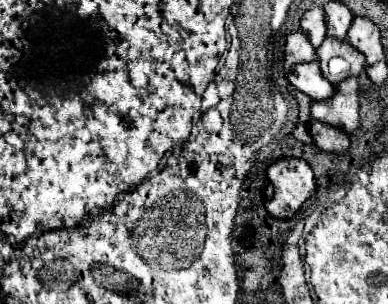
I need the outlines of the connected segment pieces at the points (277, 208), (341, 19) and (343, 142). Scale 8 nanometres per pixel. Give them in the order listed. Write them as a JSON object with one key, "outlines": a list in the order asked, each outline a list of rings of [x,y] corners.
{"outlines":[[[[280,159],[266,169],[266,177],[274,185],[274,197],[264,205],[276,219],[294,217],[302,203],[318,189],[310,165],[302,159]]],[[[330,1],[324,5],[324,11],[326,11],[326,29],[328,29],[326,35],[338,41],[346,41],[346,33],[354,19],[350,9],[340,1]]],[[[314,121],[312,127],[310,127],[310,133],[312,133],[312,139],[314,143],[322,149],[322,151],[328,151],[328,153],[344,153],[350,149],[350,137],[342,131],[342,129],[336,129],[332,125],[326,125],[326,123],[320,123],[320,121]]]]}

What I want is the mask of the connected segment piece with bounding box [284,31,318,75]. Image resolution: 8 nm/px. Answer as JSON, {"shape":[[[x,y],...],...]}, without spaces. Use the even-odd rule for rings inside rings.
{"shape":[[[300,31],[288,35],[288,39],[286,39],[286,55],[284,55],[286,75],[292,73],[294,65],[312,63],[312,61],[318,61],[318,55],[316,55],[316,49],[312,49],[310,41]]]}

